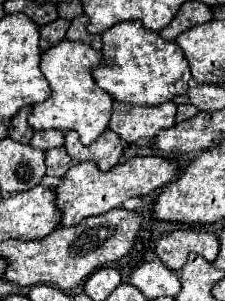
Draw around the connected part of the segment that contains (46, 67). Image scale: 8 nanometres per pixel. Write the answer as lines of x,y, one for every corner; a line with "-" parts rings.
63,39
59,45
43,51
41,71
51,87
51,97
43,103
35,103
29,115
29,125
33,129
73,129
79,133
83,145
91,145
109,125
113,99
97,87
91,75
91,67
101,63
101,53
83,43
73,43

